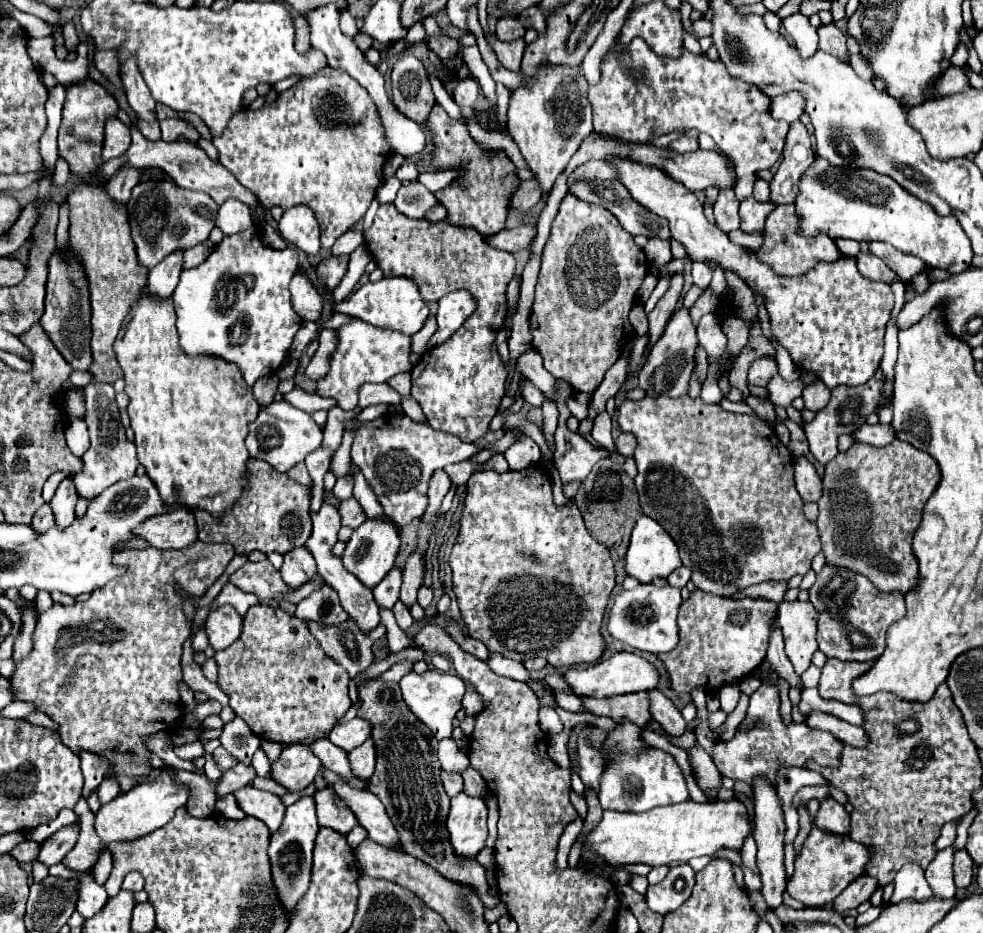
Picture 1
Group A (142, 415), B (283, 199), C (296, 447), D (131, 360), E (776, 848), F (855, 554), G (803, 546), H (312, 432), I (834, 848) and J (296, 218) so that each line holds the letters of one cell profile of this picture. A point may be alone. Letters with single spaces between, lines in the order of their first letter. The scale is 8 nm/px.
A D
B
C H
E
F
G
I
J

